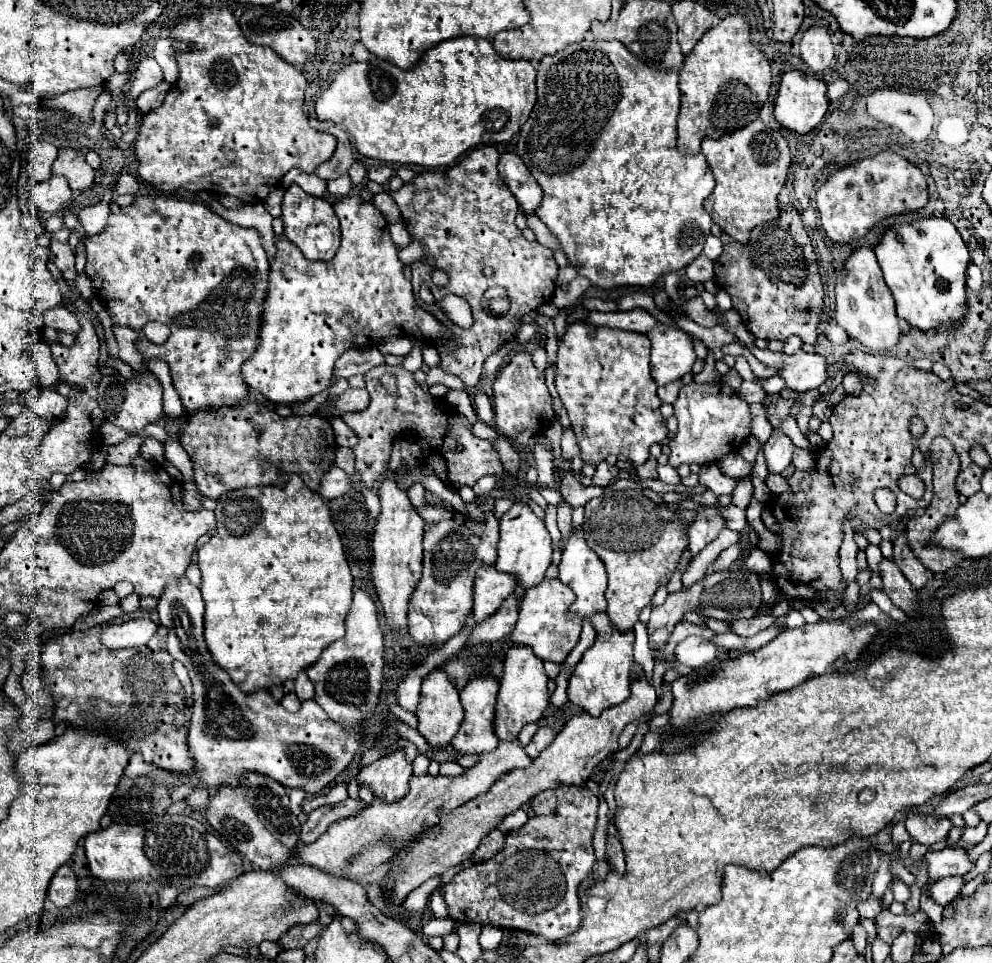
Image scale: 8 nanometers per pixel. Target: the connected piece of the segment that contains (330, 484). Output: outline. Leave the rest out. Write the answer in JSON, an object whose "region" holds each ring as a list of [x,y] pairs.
{"region":[[[331,466],[329,472],[321,478],[321,486],[317,490],[317,494],[325,500],[331,500],[331,498],[339,498],[343,496],[345,492],[349,492],[351,486],[349,486],[349,480],[347,480],[347,474],[337,468],[337,466]]]}

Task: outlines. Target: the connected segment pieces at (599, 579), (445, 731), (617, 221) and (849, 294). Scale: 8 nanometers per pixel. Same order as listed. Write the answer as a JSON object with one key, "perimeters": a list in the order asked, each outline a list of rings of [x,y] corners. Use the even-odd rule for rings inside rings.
{"perimeters":[[[[573,530],[571,538],[565,546],[563,560],[559,564],[559,580],[569,586],[575,592],[575,602],[569,608],[571,618],[591,618],[595,612],[605,612],[607,610],[607,600],[605,600],[605,590],[607,590],[607,574],[605,566],[601,566],[601,560],[593,554],[593,550],[587,548],[583,530]]],[[[435,668],[425,680],[421,688],[419,706],[415,710],[417,716],[417,730],[433,748],[443,748],[451,742],[453,734],[459,730],[461,718],[463,718],[463,706],[459,702],[459,692],[453,688],[453,684],[447,680],[447,674],[441,668]]],[[[581,40],[555,56],[545,56],[537,70],[537,104],[529,116],[529,120],[521,126],[521,136],[517,142],[517,154],[523,158],[529,172],[537,178],[543,188],[543,202],[535,210],[541,222],[549,228],[549,232],[559,240],[561,250],[575,270],[585,276],[593,286],[599,288],[619,288],[619,286],[653,286],[661,276],[669,272],[677,272],[693,262],[705,246],[707,236],[711,234],[711,216],[703,208],[703,200],[713,192],[715,178],[705,162],[703,154],[695,158],[685,158],[677,150],[677,114],[679,114],[679,88],[677,88],[677,70],[657,72],[649,70],[643,62],[637,62],[633,54],[625,50],[619,42],[601,42],[601,40]]],[[[859,248],[849,256],[843,268],[843,276],[839,276],[837,280],[835,296],[835,320],[853,340],[861,342],[871,354],[885,354],[893,346],[897,346],[901,338],[901,328],[895,314],[895,300],[883,280],[881,268],[875,260],[875,252],[871,248]]]]}

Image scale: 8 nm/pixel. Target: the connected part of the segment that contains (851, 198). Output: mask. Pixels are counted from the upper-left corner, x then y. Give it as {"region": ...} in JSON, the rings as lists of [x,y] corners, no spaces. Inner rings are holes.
{"region":[[[883,150],[853,166],[841,168],[819,188],[817,206],[821,224],[831,242],[851,244],[865,238],[867,232],[883,218],[903,212],[917,212],[929,202],[925,176],[917,166],[891,150]]]}

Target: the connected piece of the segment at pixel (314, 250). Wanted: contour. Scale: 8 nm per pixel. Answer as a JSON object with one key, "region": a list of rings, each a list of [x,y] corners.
{"region":[[[289,186],[285,190],[281,218],[285,222],[285,236],[299,246],[299,250],[305,254],[307,260],[327,262],[335,256],[341,242],[341,230],[333,206],[325,198],[313,198],[311,194],[305,194],[299,186]]]}

